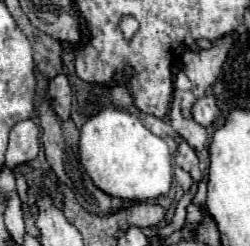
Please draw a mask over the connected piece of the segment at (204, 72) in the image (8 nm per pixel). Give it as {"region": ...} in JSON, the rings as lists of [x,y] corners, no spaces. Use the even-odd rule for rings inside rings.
{"region":[[[226,34],[212,42],[212,48],[208,50],[186,50],[182,54],[182,70],[192,82],[192,92],[196,98],[204,96],[208,88],[214,84],[216,76],[220,74],[220,68],[230,52],[230,44],[234,44],[234,34]]]}

